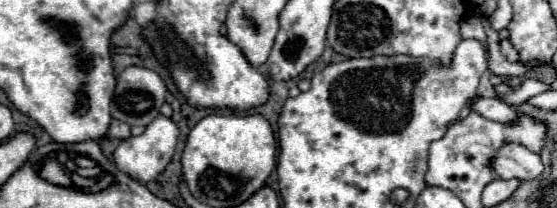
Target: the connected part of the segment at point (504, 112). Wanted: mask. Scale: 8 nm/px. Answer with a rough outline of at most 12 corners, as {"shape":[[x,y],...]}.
{"shape":[[480,99],[472,105],[476,113],[496,123],[514,123],[518,109],[498,101]]}

